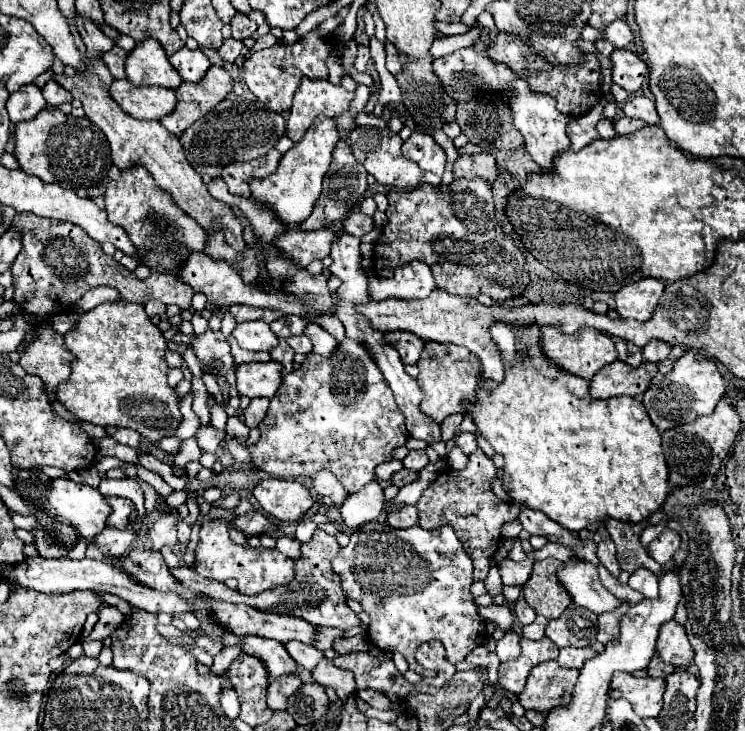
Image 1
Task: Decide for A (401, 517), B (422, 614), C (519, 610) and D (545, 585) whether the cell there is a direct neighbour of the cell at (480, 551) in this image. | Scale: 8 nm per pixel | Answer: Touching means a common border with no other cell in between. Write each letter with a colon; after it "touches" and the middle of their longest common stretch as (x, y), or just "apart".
A: touches (418, 514)
B: touches (459, 540)
C: apart
D: apart

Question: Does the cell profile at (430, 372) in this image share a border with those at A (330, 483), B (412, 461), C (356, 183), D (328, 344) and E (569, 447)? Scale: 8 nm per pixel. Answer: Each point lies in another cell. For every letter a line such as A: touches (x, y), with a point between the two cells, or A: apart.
A: apart
B: apart
C: apart
D: apart
E: touches (476, 396)

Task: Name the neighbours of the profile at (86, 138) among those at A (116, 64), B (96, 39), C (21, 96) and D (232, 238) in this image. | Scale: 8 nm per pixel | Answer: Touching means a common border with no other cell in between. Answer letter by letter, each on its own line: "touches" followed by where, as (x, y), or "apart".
A: apart
B: apart
C: touches (32, 118)
D: touches (103, 134)

